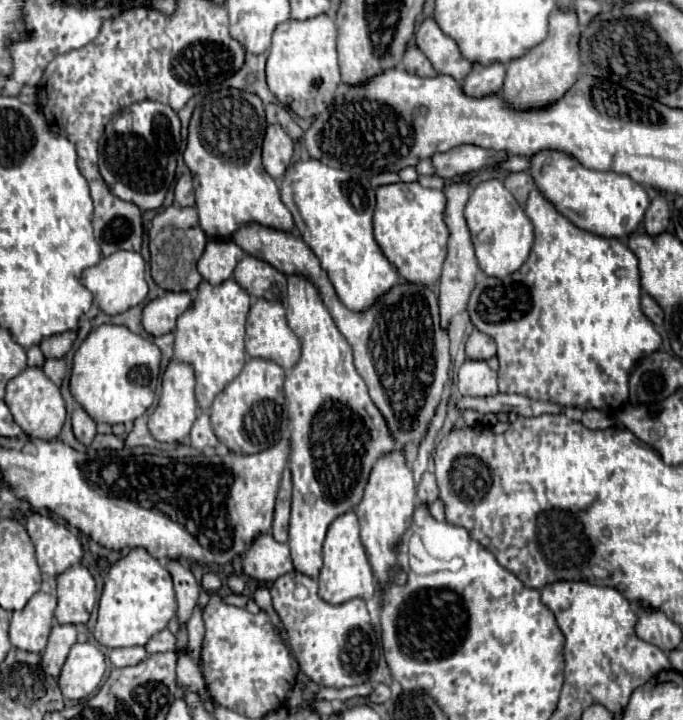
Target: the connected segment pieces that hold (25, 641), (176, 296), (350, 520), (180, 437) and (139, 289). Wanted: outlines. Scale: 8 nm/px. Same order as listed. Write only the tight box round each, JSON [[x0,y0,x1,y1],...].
[[10,591,56,653],[142,291,192,337],[318,511,376,605],[148,361,196,443],[82,251,148,315]]

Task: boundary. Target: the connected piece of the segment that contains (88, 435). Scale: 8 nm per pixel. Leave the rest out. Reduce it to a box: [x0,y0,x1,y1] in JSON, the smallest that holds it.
[72,405,96,445]

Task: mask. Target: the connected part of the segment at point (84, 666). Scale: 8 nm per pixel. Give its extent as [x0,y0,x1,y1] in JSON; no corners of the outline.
[58,643,106,701]

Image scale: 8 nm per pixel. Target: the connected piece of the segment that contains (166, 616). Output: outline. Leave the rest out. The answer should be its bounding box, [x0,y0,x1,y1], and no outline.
[94,549,176,647]

